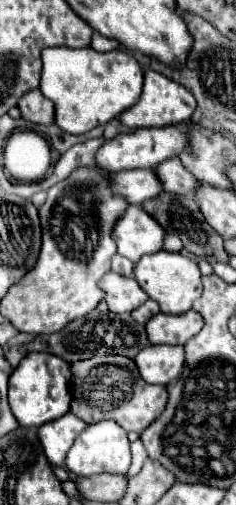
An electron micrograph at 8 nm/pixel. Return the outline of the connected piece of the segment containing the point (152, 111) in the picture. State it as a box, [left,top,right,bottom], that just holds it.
[119,70,197,128]

